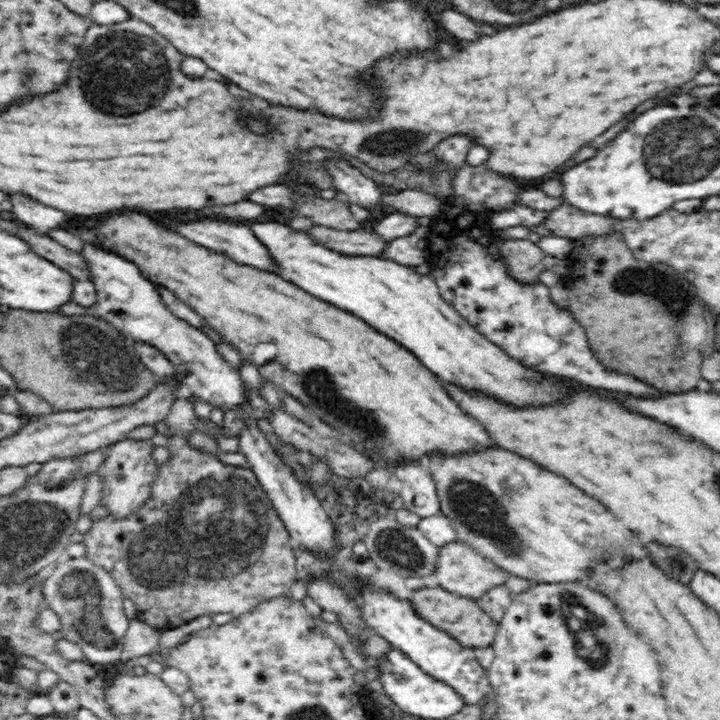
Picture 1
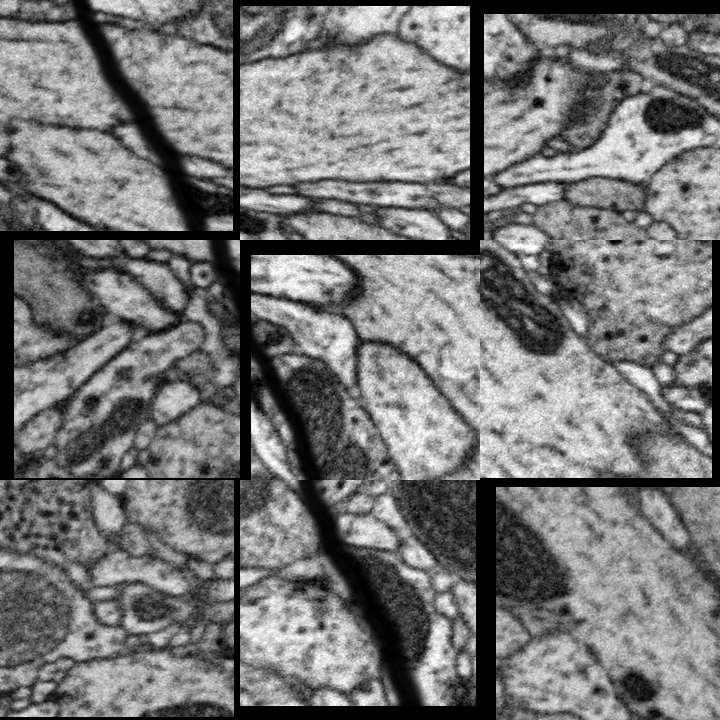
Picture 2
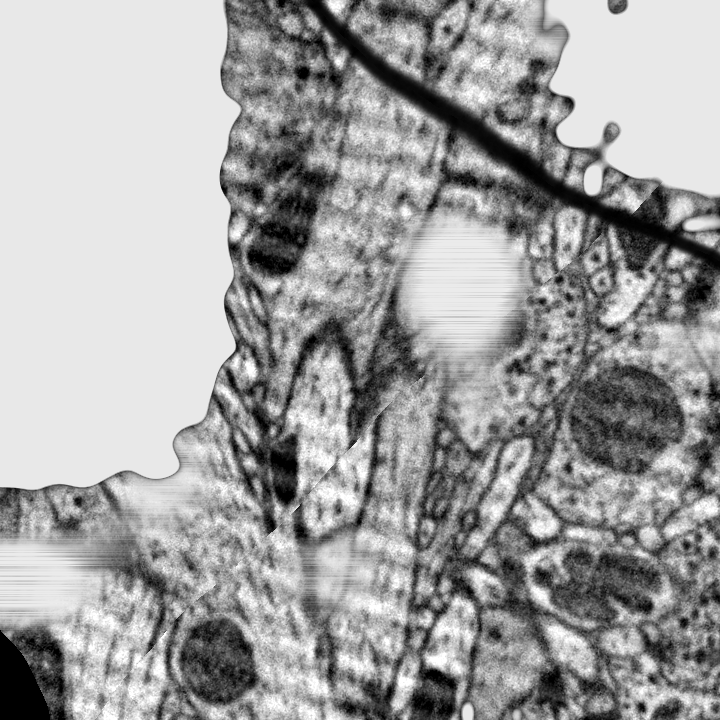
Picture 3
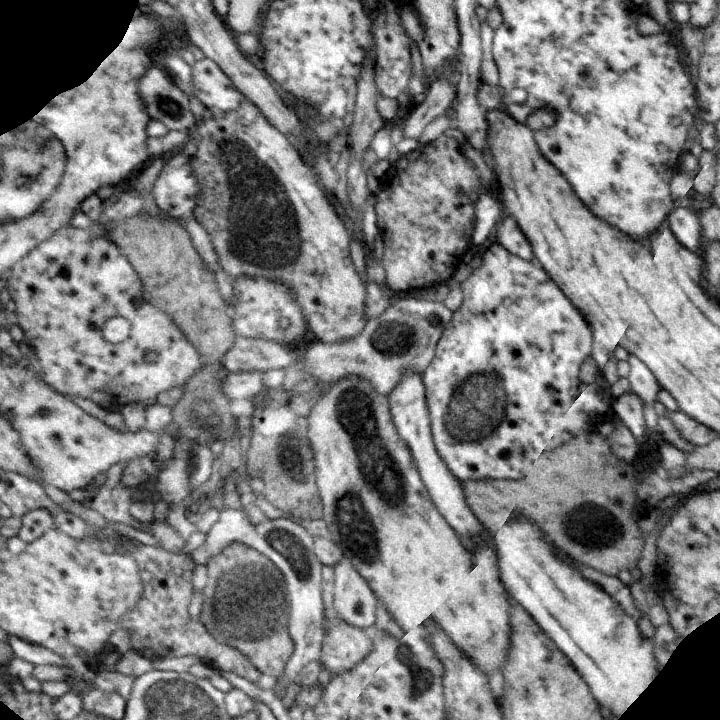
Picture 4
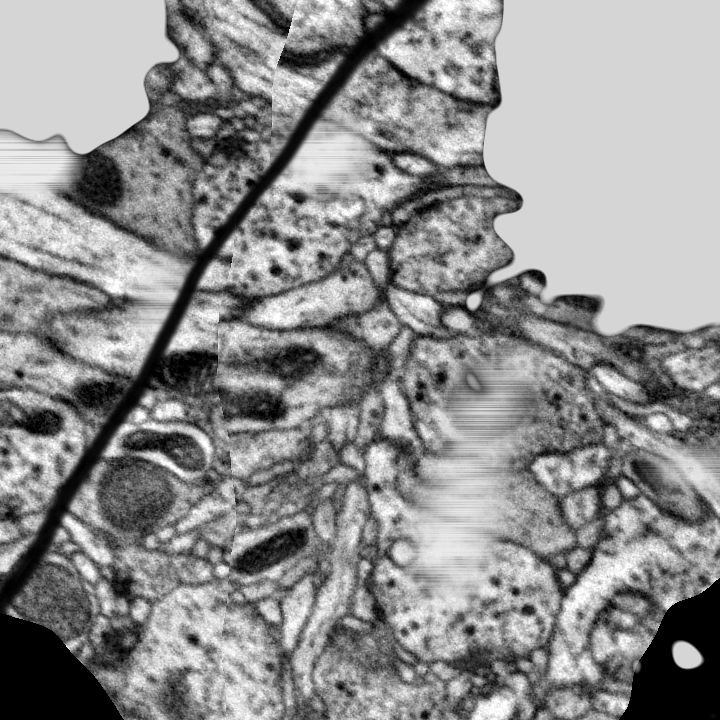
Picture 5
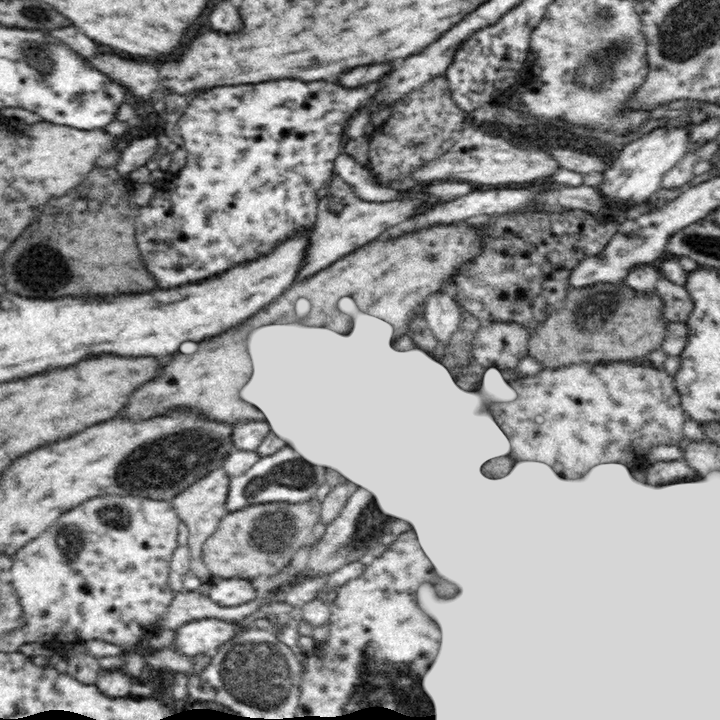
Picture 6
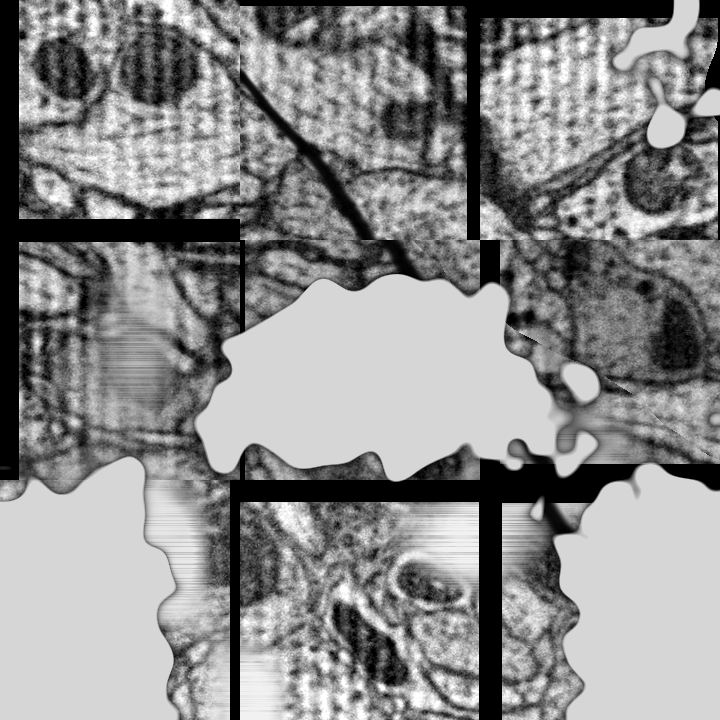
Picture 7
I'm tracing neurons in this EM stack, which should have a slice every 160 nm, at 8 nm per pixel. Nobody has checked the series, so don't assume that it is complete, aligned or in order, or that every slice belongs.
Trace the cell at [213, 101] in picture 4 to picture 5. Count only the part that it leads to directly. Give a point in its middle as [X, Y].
[615, 382]

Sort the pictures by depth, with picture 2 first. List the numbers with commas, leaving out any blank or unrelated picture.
2, 3, 1, 7, 6, 5, 4

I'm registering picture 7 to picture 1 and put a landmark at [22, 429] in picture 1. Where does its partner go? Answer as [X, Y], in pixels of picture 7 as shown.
[55, 443]

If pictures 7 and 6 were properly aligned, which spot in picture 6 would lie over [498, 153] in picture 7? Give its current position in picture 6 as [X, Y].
[203, 40]

